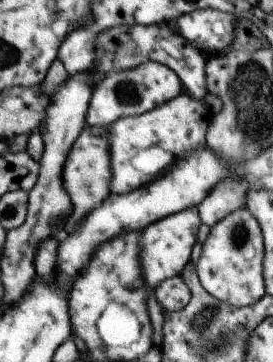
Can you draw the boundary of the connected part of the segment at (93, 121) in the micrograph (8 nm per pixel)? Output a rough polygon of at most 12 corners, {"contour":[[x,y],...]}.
{"contour":[[143,61],[108,73],[85,125],[108,129],[183,91],[171,69]]}

